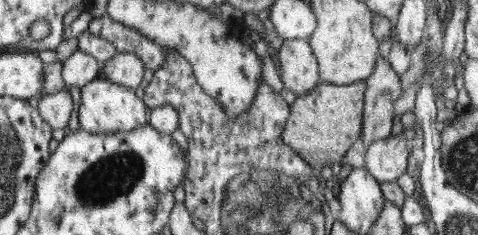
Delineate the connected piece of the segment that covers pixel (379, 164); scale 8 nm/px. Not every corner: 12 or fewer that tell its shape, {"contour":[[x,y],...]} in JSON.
{"contour":[[414,127],[374,141],[365,168],[377,182],[407,169]]}

